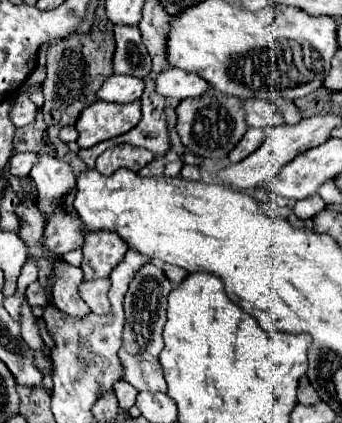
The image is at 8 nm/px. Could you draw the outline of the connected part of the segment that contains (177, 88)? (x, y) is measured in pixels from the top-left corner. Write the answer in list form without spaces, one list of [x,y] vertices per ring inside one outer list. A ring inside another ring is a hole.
[[[170,67],[156,77],[158,93],[176,101],[182,101],[188,97],[200,97],[206,93],[208,87],[210,85],[202,77],[198,77],[198,73],[188,73],[176,67]]]

